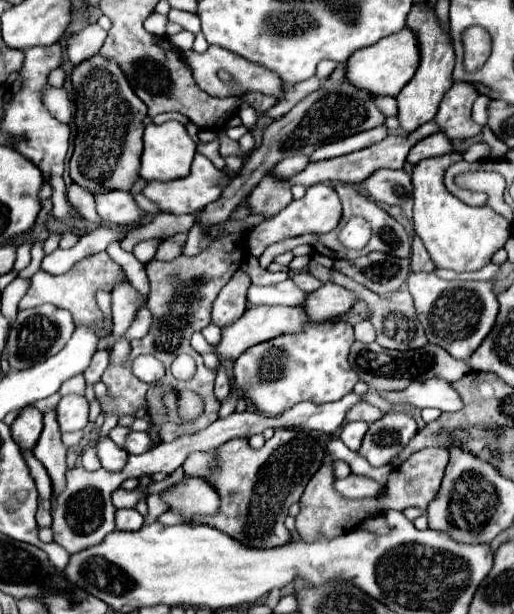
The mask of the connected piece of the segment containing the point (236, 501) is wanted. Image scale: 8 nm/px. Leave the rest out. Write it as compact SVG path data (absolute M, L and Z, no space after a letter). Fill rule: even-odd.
M275 430L273 438L263 444L263 448L253 450L247 442L247 438L229 440L215 454L194 452L189 455L183 464L183 470L187 476L195 476L205 480L209 486L213 486L219 494L221 508L217 514L211 516L193 516L191 524L207 524L211 528L217 528L231 538L239 540L241 544L249 548L279 548L285 546L285 542L291 542L291 534L283 526L287 518L287 510L291 504L299 502L309 478L315 474L315 470L323 462L323 448L315 442L315 438L305 430Z

